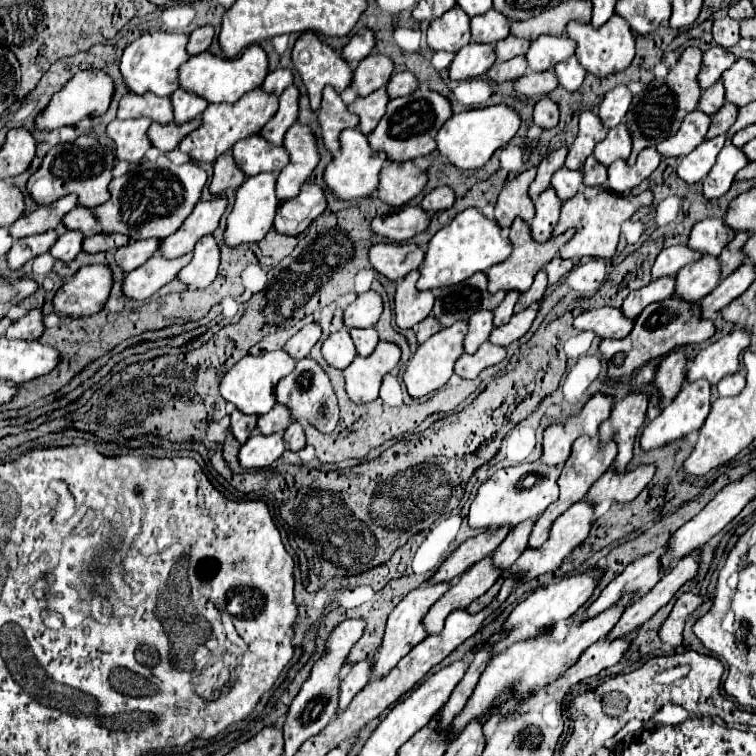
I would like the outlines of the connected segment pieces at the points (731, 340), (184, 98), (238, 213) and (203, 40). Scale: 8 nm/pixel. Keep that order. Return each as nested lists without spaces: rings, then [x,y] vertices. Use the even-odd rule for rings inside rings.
[[[735,328],[729,334],[725,334],[723,338],[719,338],[717,342],[713,342],[711,346],[703,348],[695,360],[689,362],[687,368],[687,382],[695,382],[695,380],[709,380],[711,386],[715,386],[723,376],[737,372],[739,366],[739,354],[741,350],[745,350],[751,342],[749,332]]]
[[[175,90],[171,94],[171,102],[173,102],[173,110],[175,110],[175,124],[185,124],[185,122],[197,118],[209,106],[209,102],[205,102],[203,98],[183,92],[183,90]]]
[[[257,174],[247,178],[239,188],[237,188],[237,198],[235,198],[235,206],[227,218],[227,226],[223,232],[223,242],[231,248],[239,246],[239,244],[247,244],[247,242],[259,242],[261,238],[265,238],[265,234],[271,230],[273,226],[273,216],[277,210],[277,196],[275,196],[275,174]]]
[[[203,26],[203,28],[197,28],[193,34],[189,34],[189,42],[187,42],[187,54],[189,56],[195,56],[195,54],[201,54],[209,48],[211,40],[213,40],[213,26]]]

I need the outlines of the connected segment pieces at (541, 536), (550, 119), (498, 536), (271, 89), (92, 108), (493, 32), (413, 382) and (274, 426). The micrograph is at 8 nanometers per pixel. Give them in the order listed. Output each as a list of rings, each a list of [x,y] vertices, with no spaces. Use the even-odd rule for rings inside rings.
[[[589,436],[577,438],[577,442],[573,444],[573,450],[571,450],[571,454],[569,454],[569,458],[567,458],[567,462],[565,462],[565,466],[563,466],[563,472],[561,472],[561,476],[559,476],[559,480],[561,480],[561,496],[559,496],[557,502],[553,502],[553,504],[537,518],[537,526],[533,526],[533,534],[529,536],[529,548],[537,548],[537,546],[541,546],[541,544],[547,540],[547,534],[549,534],[549,528],[551,528],[553,520],[555,520],[557,516],[561,516],[569,506],[573,506],[575,502],[579,502],[581,498],[585,498],[585,494],[587,494],[587,490],[591,488],[591,484],[597,482],[599,476],[609,470],[611,462],[615,460],[615,454],[617,454],[617,446],[615,446],[613,442],[607,444],[605,448],[601,448],[597,438],[589,438]]]
[[[547,98],[539,100],[535,104],[535,110],[533,110],[533,122],[543,130],[557,126],[557,122],[559,122],[559,106],[557,106],[557,102],[547,100]]]
[[[501,526],[501,528],[485,530],[469,538],[439,566],[439,570],[427,580],[427,584],[429,582],[451,582],[453,578],[461,576],[465,570],[469,570],[479,560],[491,556],[493,550],[503,542],[507,532],[509,532],[509,526]]]
[[[275,70],[275,72],[269,72],[269,74],[267,74],[265,82],[261,84],[261,90],[279,96],[291,82],[293,82],[291,70]]]
[[[81,70],[65,84],[65,88],[61,88],[57,94],[53,94],[49,106],[37,114],[35,128],[57,130],[63,126],[73,126],[83,118],[101,116],[107,112],[111,96],[113,96],[113,80],[103,70]]]
[[[489,10],[481,16],[471,18],[471,42],[481,42],[481,44],[495,44],[509,36],[509,24],[503,14],[497,10]]]
[[[467,320],[455,322],[453,326],[439,330],[439,332],[433,334],[425,344],[419,346],[419,350],[417,350],[415,356],[409,360],[407,370],[405,370],[405,374],[403,374],[403,382],[405,382],[405,386],[407,386],[407,392],[409,392],[413,398],[423,398],[423,396],[435,392],[437,388],[441,388],[441,386],[449,380],[449,376],[453,374],[453,366],[455,366],[457,358],[465,352],[465,350],[463,350],[463,338],[465,338],[467,326],[469,326]]]
[[[275,404],[273,410],[269,410],[269,414],[259,416],[257,428],[261,434],[273,434],[273,432],[285,432],[289,428],[289,424],[293,422],[293,418],[289,418],[289,412],[281,406]]]

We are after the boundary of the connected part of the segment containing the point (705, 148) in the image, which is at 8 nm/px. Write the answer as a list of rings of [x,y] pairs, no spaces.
[[[725,134],[705,140],[691,154],[683,156],[677,166],[679,178],[683,178],[687,184],[703,180],[709,174],[709,170],[713,168],[713,162],[717,162],[717,154],[721,152],[723,144],[725,144]]]

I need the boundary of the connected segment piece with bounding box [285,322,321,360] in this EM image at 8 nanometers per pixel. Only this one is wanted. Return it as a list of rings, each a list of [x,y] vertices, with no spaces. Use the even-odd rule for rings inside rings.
[[[311,322],[307,326],[303,326],[287,344],[285,344],[285,350],[295,358],[295,360],[301,360],[301,358],[307,358],[311,348],[317,344],[321,336],[321,326],[319,322]]]

